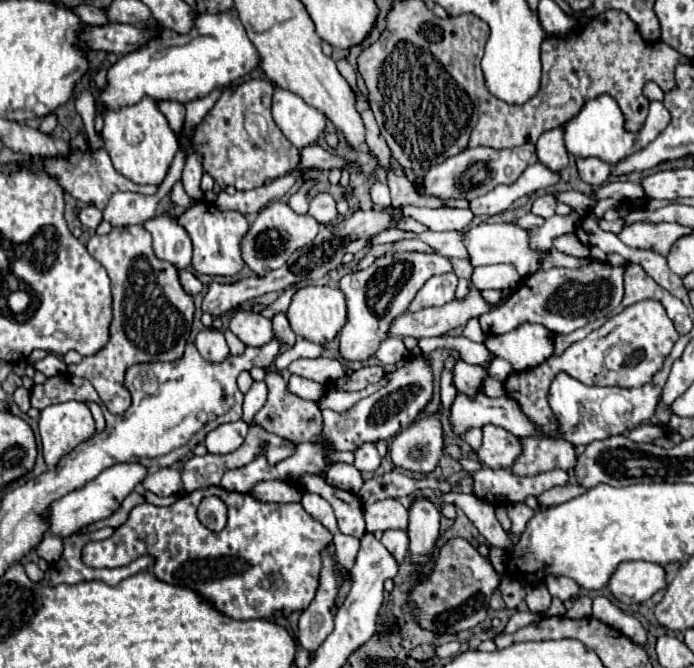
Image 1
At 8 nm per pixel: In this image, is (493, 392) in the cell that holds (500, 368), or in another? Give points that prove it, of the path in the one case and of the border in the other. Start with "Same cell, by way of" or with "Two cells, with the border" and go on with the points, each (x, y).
Two cells, with the border (487, 375), (491, 376), (494, 380), (499, 380), (503, 383)

